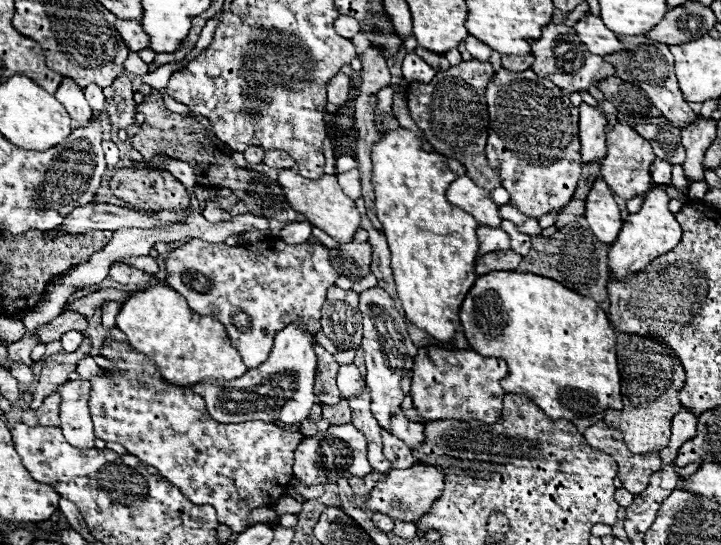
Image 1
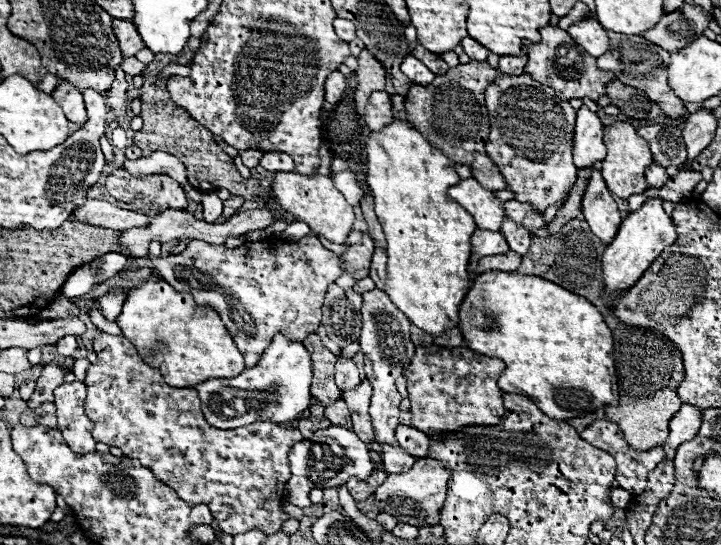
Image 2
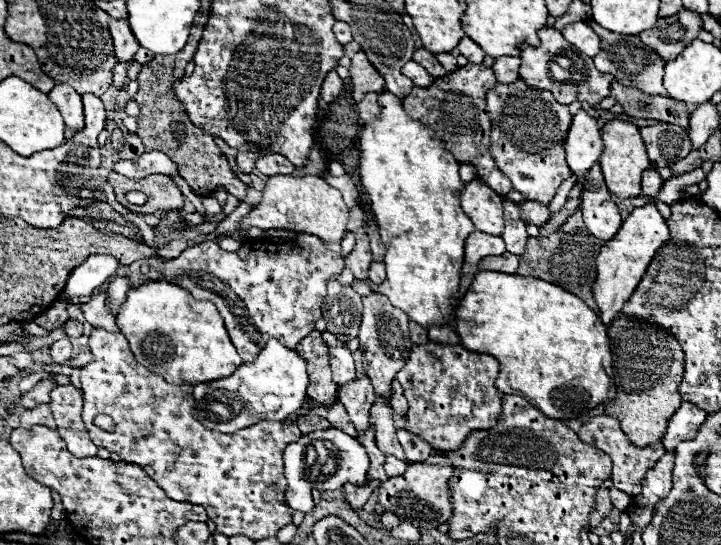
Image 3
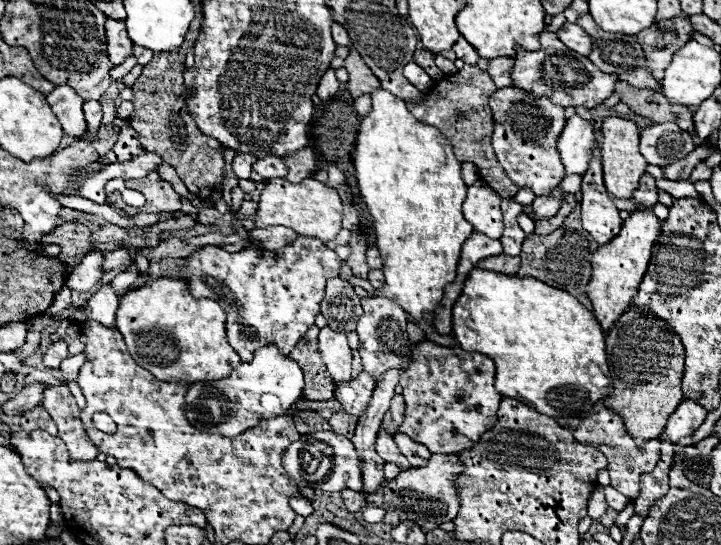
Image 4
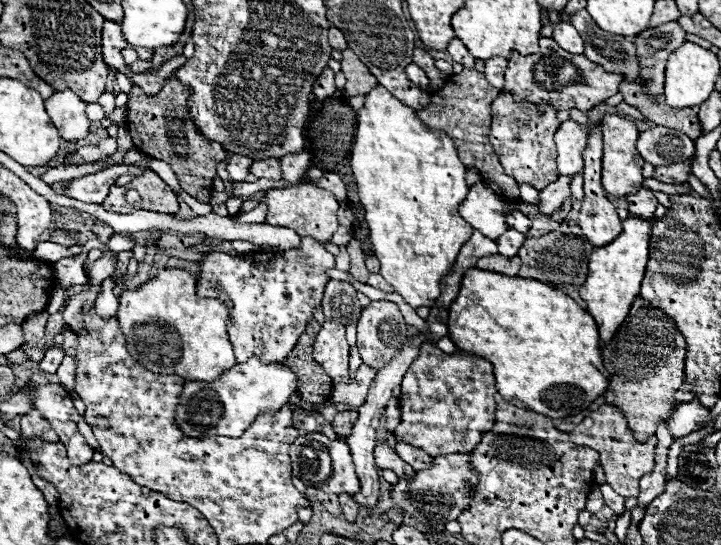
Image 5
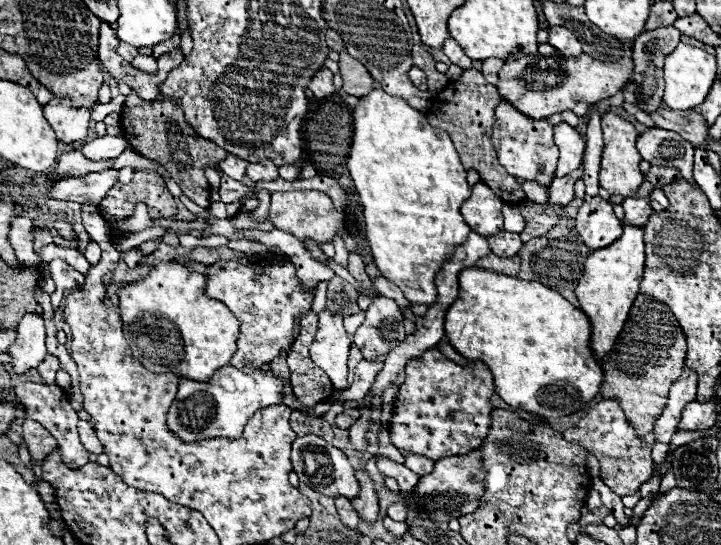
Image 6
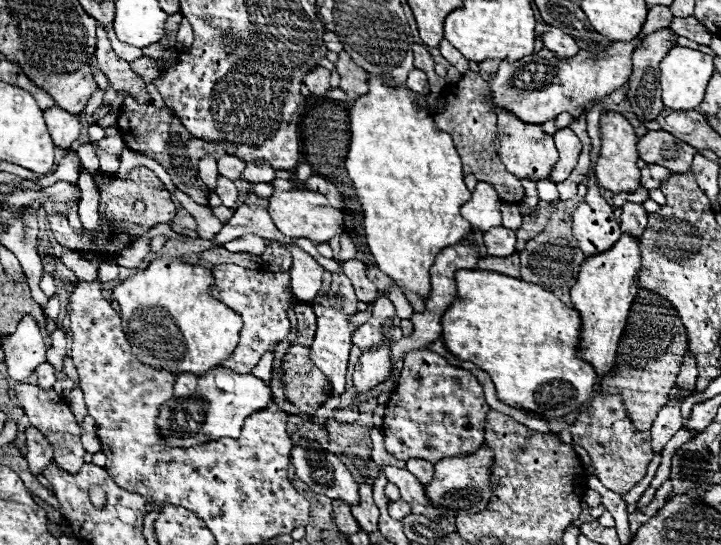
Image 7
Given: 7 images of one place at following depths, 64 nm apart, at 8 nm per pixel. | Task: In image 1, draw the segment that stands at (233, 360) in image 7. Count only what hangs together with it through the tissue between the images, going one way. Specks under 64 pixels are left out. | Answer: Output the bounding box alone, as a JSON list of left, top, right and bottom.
[164,238,340,368]

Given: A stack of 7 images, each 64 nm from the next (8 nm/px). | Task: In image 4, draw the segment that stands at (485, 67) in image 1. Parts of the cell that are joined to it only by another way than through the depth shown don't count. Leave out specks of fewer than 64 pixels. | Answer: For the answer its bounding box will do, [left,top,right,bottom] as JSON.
[406,66,518,198]

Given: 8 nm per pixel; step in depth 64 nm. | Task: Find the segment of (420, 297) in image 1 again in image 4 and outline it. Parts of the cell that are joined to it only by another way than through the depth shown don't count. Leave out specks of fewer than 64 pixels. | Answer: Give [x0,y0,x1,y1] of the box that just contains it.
[349,90,474,320]

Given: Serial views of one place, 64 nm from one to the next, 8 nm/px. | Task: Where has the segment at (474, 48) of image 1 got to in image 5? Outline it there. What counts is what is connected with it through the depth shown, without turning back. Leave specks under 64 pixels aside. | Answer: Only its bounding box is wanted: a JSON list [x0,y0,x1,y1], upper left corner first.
[448,38,476,68]

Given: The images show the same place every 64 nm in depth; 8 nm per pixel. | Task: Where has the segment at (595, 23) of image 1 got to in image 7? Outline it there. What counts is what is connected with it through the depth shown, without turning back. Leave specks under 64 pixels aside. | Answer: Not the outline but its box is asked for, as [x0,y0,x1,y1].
[542,26,580,58]

